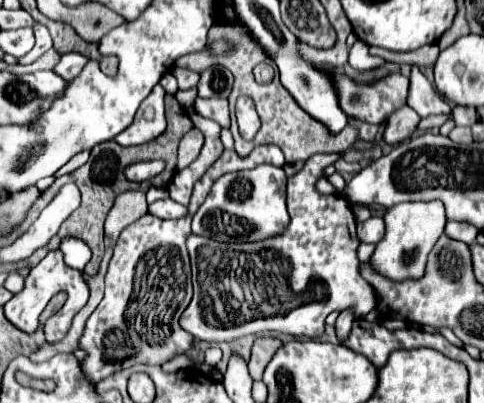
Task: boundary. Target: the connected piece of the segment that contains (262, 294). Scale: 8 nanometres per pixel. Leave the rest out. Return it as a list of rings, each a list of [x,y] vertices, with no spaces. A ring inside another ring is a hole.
[[[319,153],[319,155],[313,155],[311,159],[305,161],[305,165],[289,177],[289,193],[287,193],[287,211],[289,211],[289,225],[287,225],[287,231],[283,231],[283,235],[275,235],[271,239],[263,239],[259,243],[217,243],[217,241],[211,241],[211,239],[205,239],[205,237],[197,237],[197,235],[191,235],[191,239],[187,239],[187,249],[189,249],[189,255],[191,255],[191,271],[193,271],[193,299],[189,303],[189,307],[183,311],[181,315],[181,327],[185,331],[189,331],[195,339],[201,339],[201,341],[209,341],[209,343],[219,343],[219,341],[233,341],[233,339],[239,339],[239,337],[245,337],[245,335],[251,335],[251,333],[263,333],[263,331],[277,331],[277,333],[289,333],[289,335],[295,335],[295,337],[319,337],[323,335],[325,331],[325,319],[331,311],[343,311],[347,307],[355,307],[357,311],[357,317],[365,317],[371,309],[375,308],[377,301],[375,301],[375,291],[361,275],[359,275],[359,259],[357,259],[357,245],[359,245],[359,239],[357,239],[356,225],[357,221],[347,199],[341,197],[341,195],[323,195],[315,189],[315,183],[323,177],[323,171],[327,165],[335,163],[339,159],[339,153]],[[237,281],[239,283],[239,289],[243,291],[243,303],[237,303],[233,299],[233,293],[231,293],[231,283]]]

